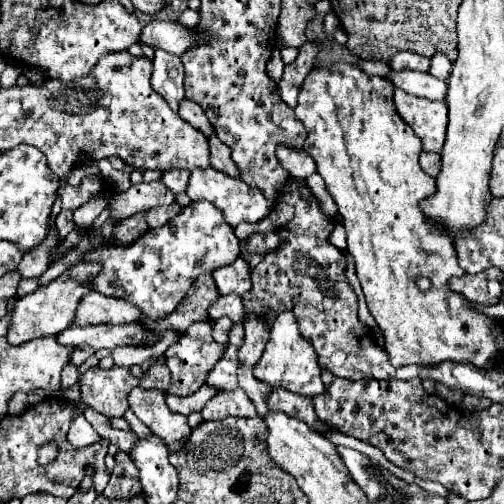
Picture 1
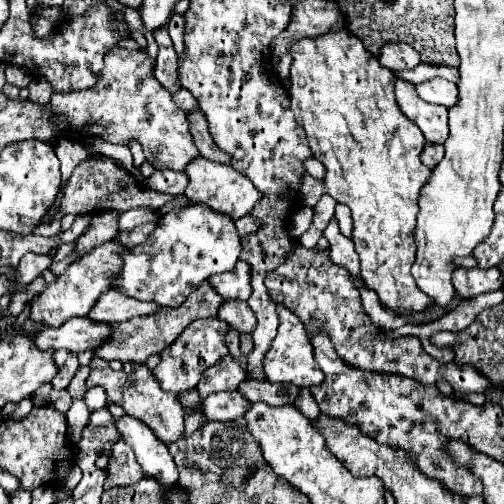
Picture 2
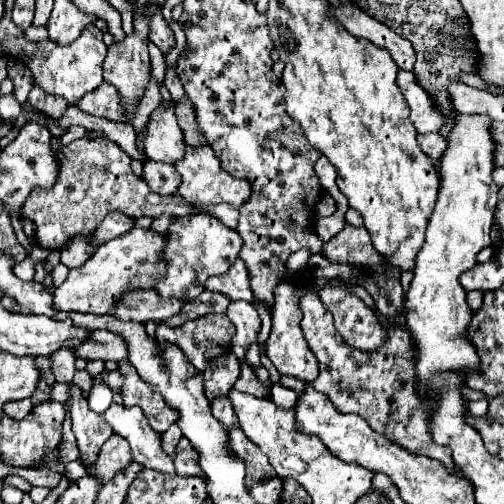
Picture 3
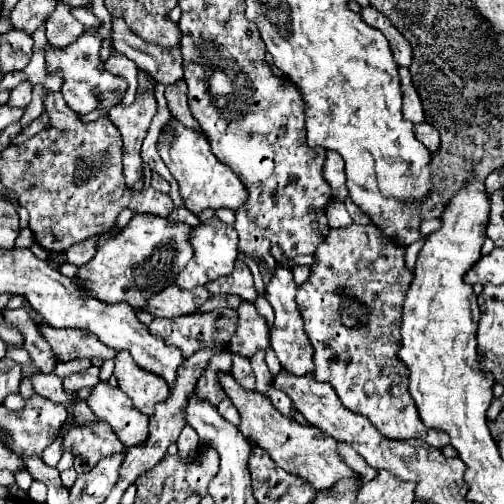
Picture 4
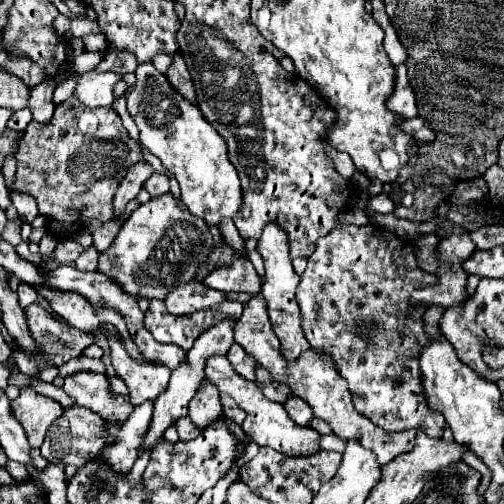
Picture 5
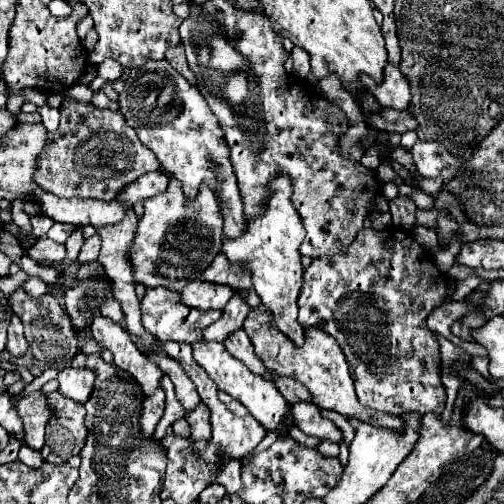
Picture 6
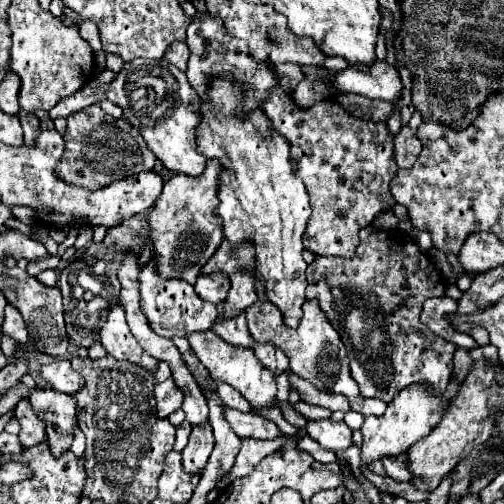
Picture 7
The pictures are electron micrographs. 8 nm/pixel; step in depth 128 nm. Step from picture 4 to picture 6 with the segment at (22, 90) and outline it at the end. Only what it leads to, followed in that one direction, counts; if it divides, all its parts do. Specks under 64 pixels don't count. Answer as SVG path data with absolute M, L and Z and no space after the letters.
M42 106L42 108L38 108L38 112L42 114L42 120L44 120L48 132L52 132L54 128L58 128L58 124L60 124L60 112L58 112L58 108Z

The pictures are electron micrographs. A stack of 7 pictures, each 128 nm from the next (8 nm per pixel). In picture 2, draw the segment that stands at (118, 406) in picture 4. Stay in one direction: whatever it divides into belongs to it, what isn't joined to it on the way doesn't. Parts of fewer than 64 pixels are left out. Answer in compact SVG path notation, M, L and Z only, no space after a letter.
M124 414L114 418L114 426L118 428L122 440L134 450L144 476L154 476L166 488L178 482L176 464L168 452L168 446L156 440L154 432L142 420Z

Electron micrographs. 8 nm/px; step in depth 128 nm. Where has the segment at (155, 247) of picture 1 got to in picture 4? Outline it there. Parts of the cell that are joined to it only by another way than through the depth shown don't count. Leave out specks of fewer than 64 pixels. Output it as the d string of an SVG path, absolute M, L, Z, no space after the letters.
M214 218L212 222L204 222L204 224L196 226L192 236L190 236L190 242L194 246L194 258L180 272L180 280L176 280L176 284L180 288L190 290L194 286L204 286L206 282L228 276L232 272L236 256L238 256L238 236L236 236L236 230L232 226L226 226L224 222Z

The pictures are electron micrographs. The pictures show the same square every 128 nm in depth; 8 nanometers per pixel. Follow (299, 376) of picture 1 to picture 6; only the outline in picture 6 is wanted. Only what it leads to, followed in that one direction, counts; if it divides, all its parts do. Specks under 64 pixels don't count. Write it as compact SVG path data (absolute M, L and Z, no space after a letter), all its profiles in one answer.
M274 176L272 184L268 184L270 198L262 208L262 214L254 220L246 220L246 230L238 238L222 236L222 252L228 260L242 264L252 272L254 290L262 298L262 304L272 310L276 326L294 342L304 344L304 328L300 328L296 320L296 300L302 288L302 256L298 252L304 240L304 224L296 206L292 204L292 178L290 176Z

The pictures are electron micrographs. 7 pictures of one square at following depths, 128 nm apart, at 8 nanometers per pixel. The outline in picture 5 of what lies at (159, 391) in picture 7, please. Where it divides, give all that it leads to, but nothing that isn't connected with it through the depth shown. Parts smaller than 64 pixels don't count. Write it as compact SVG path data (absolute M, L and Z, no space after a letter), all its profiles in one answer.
M148 400L148 402L134 408L134 412L124 422L124 426L118 434L116 448L110 448L108 452L102 454L104 462L112 464L116 470L120 470L124 474L130 472L132 464L138 458L140 444L144 442L144 436L148 432L148 424L152 420L152 408L154 408L152 400Z

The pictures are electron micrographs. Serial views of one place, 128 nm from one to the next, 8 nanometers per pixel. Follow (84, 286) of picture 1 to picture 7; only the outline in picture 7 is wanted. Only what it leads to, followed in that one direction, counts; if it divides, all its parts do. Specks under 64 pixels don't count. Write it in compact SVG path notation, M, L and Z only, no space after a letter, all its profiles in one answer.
M208 160L206 170L192 178L186 174L176 174L170 180L164 182L164 190L156 200L156 210L150 214L150 226L152 226L152 240L154 240L154 256L158 256L158 272L160 276L176 276L184 278L186 282L194 284L200 276L202 266L206 260L216 252L220 246L224 234L220 232L220 216L216 216L216 176L220 176L220 164L216 160Z

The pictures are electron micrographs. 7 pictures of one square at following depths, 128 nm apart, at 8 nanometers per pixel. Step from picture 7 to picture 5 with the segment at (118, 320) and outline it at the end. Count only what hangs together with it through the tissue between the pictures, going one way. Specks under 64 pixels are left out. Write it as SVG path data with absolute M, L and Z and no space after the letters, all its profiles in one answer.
M106 332L106 338L110 344L112 366L116 374L126 382L134 406L146 400L154 400L160 392L164 392L170 380L168 368L152 362L132 360L124 348L124 342L120 340L120 336L116 336L116 332Z

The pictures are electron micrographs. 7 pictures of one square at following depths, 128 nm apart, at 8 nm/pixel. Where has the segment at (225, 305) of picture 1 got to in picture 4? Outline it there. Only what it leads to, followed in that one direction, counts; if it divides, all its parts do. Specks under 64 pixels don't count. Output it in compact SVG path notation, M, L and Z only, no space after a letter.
M242 302L238 306L238 330L234 332L230 340L230 352L242 354L242 356L254 356L258 350L270 348L270 328L264 320L264 316L258 314L254 304Z

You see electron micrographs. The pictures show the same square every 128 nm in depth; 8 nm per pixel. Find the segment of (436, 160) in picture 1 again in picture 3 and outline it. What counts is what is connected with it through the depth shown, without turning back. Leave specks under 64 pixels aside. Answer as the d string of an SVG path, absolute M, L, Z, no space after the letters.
M430 132L430 134L418 134L418 144L420 148L432 158L432 160L438 160L444 150L446 150L446 140L438 134L438 132Z

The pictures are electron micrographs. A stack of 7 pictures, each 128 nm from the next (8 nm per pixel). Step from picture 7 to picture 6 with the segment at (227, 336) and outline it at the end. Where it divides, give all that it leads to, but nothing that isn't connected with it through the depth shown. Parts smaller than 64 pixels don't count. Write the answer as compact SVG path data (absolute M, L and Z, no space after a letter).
M242 328L232 332L232 336L228 336L228 340L224 340L224 346L228 348L228 352L232 356L242 360L254 374L258 374L258 376L264 374L264 364L260 364L260 358L256 356L252 342L248 340L248 334Z

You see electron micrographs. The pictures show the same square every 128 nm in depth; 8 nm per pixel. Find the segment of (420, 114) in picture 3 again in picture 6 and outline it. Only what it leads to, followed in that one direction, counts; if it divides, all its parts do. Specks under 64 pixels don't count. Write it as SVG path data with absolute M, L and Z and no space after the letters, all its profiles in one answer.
M392 64L384 68L384 80L376 84L370 76L360 76L362 90L368 94L374 94L374 98L386 106L386 108L396 108L396 110L406 110L410 104L410 88L406 76Z

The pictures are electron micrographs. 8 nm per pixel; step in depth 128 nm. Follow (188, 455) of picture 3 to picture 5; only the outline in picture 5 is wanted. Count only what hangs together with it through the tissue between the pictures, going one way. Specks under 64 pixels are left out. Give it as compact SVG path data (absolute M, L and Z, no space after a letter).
M184 416L184 420L178 420L176 422L176 430L178 430L178 436L180 440L190 440L190 438L196 438L200 432L194 424L190 424L190 418Z

